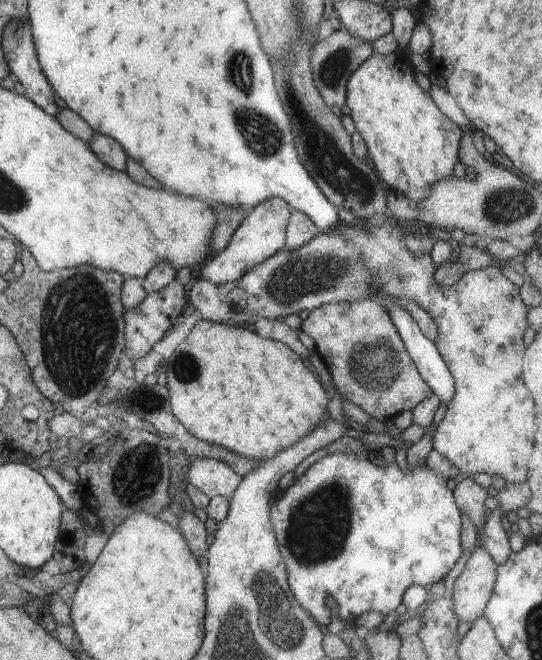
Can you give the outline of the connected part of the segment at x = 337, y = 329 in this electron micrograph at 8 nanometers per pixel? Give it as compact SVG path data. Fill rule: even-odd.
M374 297L360 302L340 301L316 307L303 320L300 330L314 339L316 352L331 374L340 398L360 406L371 417L393 419L404 410L412 411L419 402L433 395L433 390L424 382L408 354L387 308Z

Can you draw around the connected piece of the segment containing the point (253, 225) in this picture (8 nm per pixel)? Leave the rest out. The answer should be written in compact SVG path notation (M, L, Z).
M270 197L256 205L246 218L238 225L229 243L219 252L202 262L200 274L202 279L215 283L238 280L248 269L263 263L275 252L285 248L287 224L294 209L278 197Z

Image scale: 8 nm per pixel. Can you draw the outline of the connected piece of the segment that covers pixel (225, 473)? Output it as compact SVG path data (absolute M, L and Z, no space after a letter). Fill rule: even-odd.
M192 458L188 472L189 482L210 498L233 494L243 479L229 464L213 458Z

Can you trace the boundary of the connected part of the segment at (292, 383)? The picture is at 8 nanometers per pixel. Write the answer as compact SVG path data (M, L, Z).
M204 318L198 320L187 333L186 338L178 344L174 353L165 361L163 370L167 374L166 387L169 390L172 412L184 425L184 428L201 441L220 445L249 459L258 459L261 461L271 459L280 451L296 444L301 438L304 438L309 432L312 432L312 429L318 423L330 416L327 408L331 396L322 387L319 378L304 365L304 360L302 360L299 354L296 354L286 344L282 344L282 342L270 338L267 339L266 337L260 336L257 331L254 332L247 328L238 328L229 323L215 323Z

